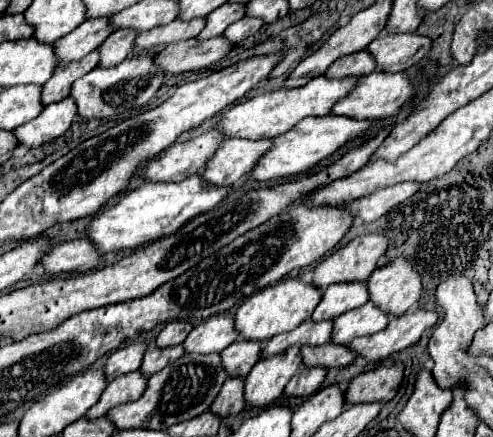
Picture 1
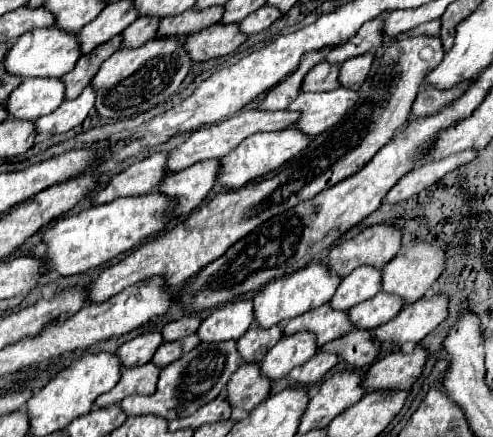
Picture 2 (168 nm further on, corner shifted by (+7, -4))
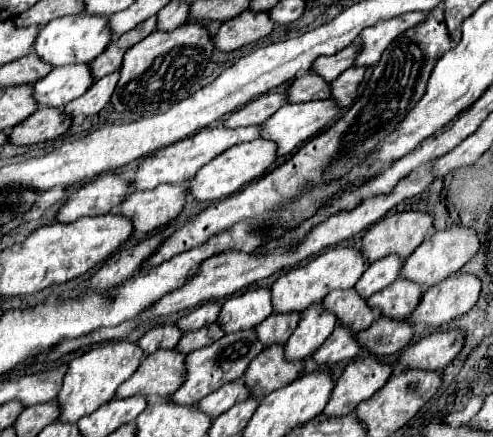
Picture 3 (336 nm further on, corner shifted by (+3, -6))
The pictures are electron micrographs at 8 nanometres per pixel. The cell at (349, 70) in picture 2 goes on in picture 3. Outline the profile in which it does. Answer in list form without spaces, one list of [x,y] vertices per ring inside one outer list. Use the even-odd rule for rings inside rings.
[[[349,67],[335,81],[331,81],[331,99],[339,103],[339,107],[347,109],[357,97],[357,85],[363,79],[363,67]]]

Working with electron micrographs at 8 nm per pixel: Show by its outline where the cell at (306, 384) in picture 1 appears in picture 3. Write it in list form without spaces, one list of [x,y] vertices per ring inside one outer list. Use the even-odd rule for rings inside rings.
[[[335,327],[335,331],[329,335],[329,339],[315,351],[313,359],[319,365],[331,365],[339,363],[343,359],[351,361],[361,351],[361,345],[357,343],[357,337],[353,331],[345,331],[345,327]]]

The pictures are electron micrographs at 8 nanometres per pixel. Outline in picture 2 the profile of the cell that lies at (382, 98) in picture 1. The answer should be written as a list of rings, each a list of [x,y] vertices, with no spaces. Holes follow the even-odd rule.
[[[333,89],[325,93],[299,93],[299,97],[289,105],[291,111],[301,111],[301,119],[295,123],[297,129],[319,135],[335,127],[357,103],[357,91],[353,89]]]

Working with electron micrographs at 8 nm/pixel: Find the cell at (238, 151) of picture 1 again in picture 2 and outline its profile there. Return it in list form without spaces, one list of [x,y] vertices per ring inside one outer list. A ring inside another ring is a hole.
[[[219,159],[201,161],[183,171],[167,175],[165,181],[161,183],[161,193],[177,197],[179,207],[175,213],[187,215],[193,209],[197,209],[203,203],[203,199],[209,195],[209,191],[217,183],[219,171],[221,171]]]

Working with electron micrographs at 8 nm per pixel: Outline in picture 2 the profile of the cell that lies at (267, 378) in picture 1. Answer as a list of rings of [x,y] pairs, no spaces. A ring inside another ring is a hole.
[[[295,333],[293,337],[281,339],[259,363],[261,375],[269,381],[279,381],[289,375],[291,369],[303,365],[317,353],[315,337],[311,333]]]

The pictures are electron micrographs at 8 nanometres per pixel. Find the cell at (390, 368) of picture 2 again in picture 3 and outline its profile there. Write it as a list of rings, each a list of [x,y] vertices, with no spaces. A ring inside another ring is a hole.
[[[445,329],[431,335],[425,335],[417,343],[409,345],[401,357],[399,363],[403,369],[443,369],[447,367],[463,349],[465,333],[461,329]]]

